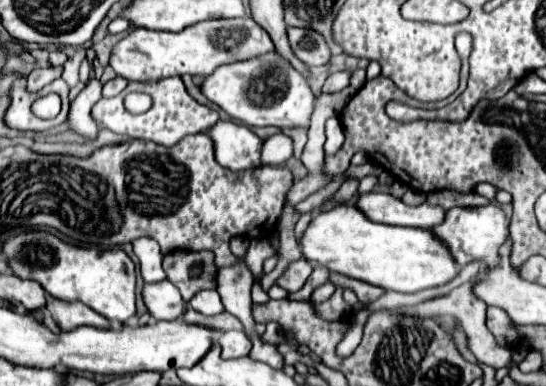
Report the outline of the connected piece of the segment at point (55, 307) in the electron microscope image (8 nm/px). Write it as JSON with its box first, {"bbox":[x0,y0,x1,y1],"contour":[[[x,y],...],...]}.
{"bbox":[46,297,110,331],"contour":[[[48,297],[48,305],[46,309],[52,313],[54,321],[58,323],[58,327],[62,331],[70,331],[76,329],[80,325],[92,325],[98,329],[110,329],[110,321],[102,315],[98,315],[96,311],[92,311],[90,307],[86,307],[84,303],[66,303],[66,301],[58,301],[54,297]]]}

